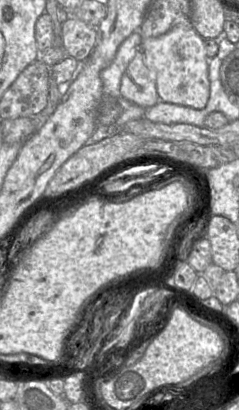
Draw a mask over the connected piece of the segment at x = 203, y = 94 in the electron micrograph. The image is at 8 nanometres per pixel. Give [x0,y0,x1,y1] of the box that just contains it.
[141,23,210,109]

